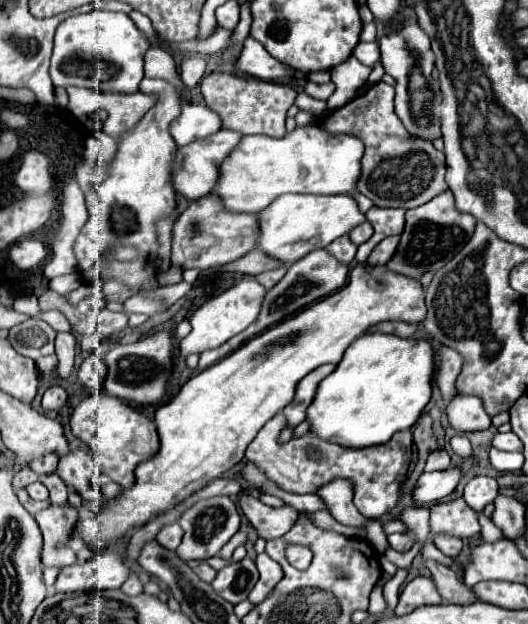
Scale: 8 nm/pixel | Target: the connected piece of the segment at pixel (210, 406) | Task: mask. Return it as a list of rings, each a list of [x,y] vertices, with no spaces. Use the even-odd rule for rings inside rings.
[[[356,265],[350,271],[348,283],[340,291],[304,309],[296,317],[290,317],[266,329],[258,337],[246,341],[238,351],[234,351],[232,355],[224,357],[222,361],[210,365],[208,369],[194,375],[190,381],[186,381],[172,401],[158,407],[154,413],[154,423],[160,437],[158,453],[152,459],[138,465],[134,469],[134,477],[136,477],[134,485],[128,489],[122,489],[122,493],[110,499],[108,503],[94,505],[90,501],[82,501],[82,505],[94,513],[94,517],[80,519],[74,527],[74,537],[84,541],[90,549],[106,549],[112,543],[120,541],[128,531],[140,529],[148,521],[158,517],[160,513],[166,513],[178,507],[190,495],[198,493],[210,481],[222,477],[226,471],[230,471],[236,463],[242,461],[246,445],[256,437],[256,433],[264,427],[266,421],[270,421],[280,409],[284,409],[292,401],[296,383],[304,375],[308,375],[312,369],[324,363],[336,365],[342,359],[342,353],[346,351],[346,347],[356,337],[360,337],[368,327],[380,321],[420,323],[424,317],[426,317],[424,289],[418,281],[392,273],[382,265],[376,265],[376,267]]]

